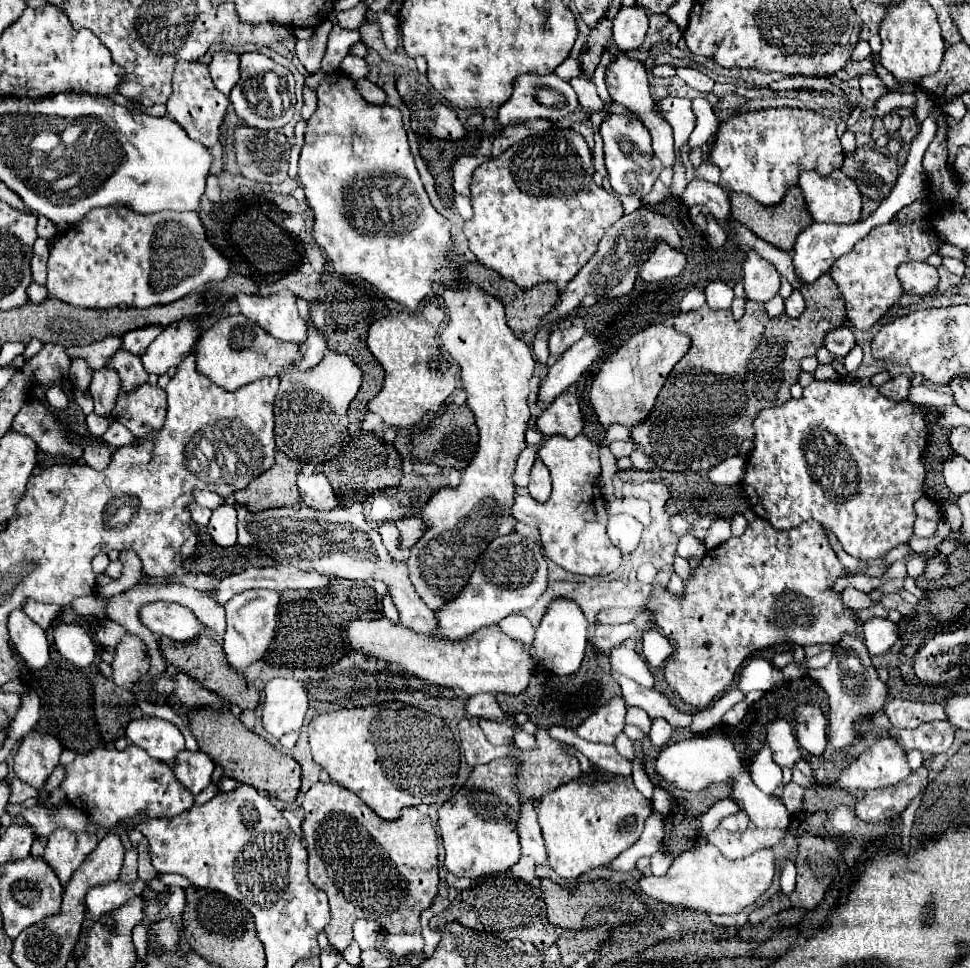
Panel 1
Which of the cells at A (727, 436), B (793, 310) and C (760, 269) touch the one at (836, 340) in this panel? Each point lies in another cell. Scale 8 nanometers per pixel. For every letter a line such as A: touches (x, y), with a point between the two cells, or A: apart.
A: touches (830, 331)
B: apart
C: apart

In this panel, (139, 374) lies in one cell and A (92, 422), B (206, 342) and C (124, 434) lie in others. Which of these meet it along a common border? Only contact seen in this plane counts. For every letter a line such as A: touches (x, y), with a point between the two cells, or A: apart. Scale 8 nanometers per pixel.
A: apart
B: apart
C: apart

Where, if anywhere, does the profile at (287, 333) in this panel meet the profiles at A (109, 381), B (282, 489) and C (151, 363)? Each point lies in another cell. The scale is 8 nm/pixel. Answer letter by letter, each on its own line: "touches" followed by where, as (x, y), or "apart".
A: apart
B: apart
C: apart

